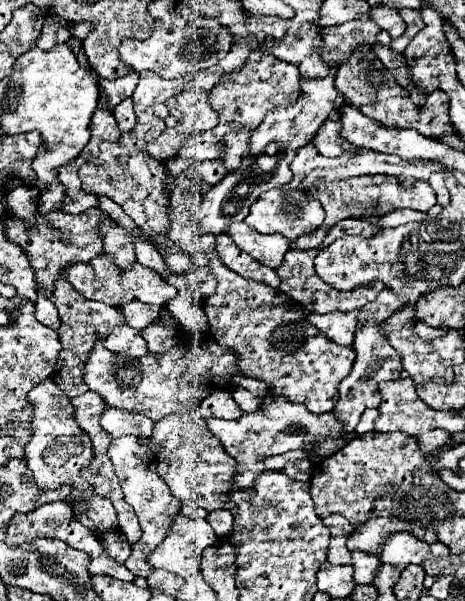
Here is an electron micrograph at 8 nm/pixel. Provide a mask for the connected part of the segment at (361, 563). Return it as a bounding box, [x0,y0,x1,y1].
[351,551,379,585]

